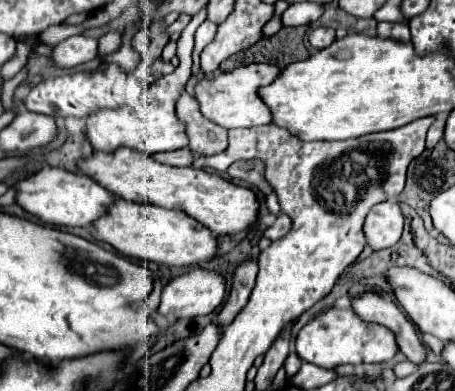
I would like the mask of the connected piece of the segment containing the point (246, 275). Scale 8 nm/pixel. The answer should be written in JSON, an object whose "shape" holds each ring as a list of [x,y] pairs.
{"shape":[[[246,260],[246,262],[238,264],[238,268],[234,270],[230,296],[228,296],[226,304],[222,306],[222,312],[218,314],[218,324],[222,328],[228,326],[236,318],[236,314],[246,306],[250,292],[254,288],[256,274],[258,274],[258,262],[256,260]]]}

